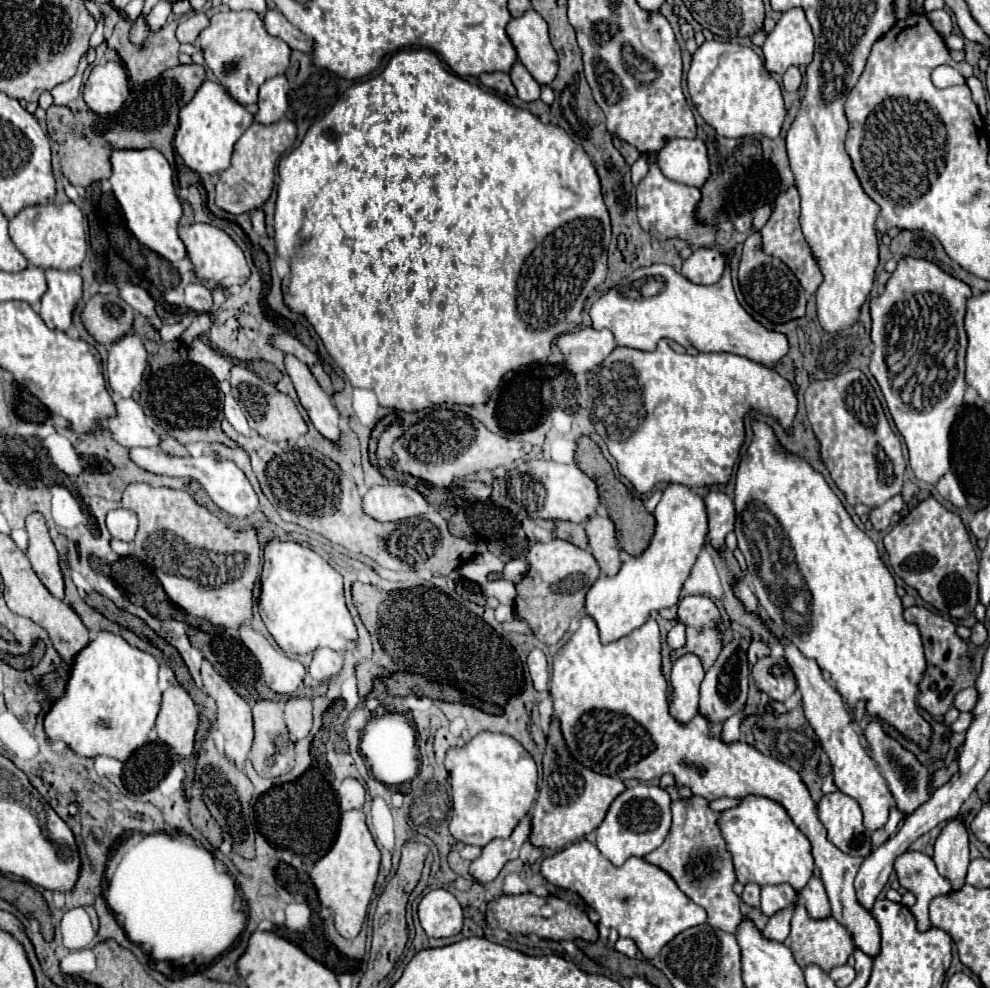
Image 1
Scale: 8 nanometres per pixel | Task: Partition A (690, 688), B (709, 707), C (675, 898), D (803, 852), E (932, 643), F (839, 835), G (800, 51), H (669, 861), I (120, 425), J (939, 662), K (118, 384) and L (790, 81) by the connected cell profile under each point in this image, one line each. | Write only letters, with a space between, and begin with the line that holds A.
A
B
C
D
E J
F
G
H
I
K
L

